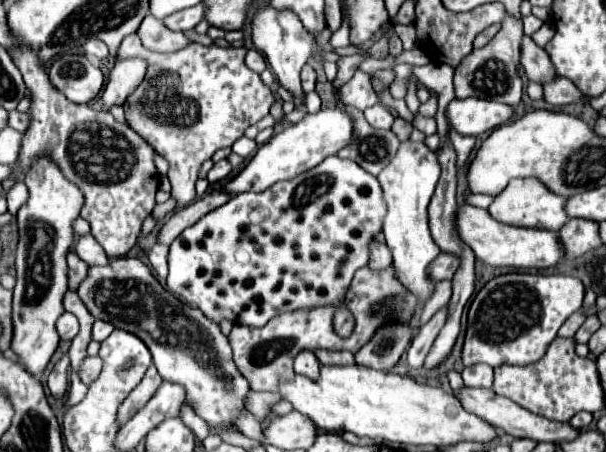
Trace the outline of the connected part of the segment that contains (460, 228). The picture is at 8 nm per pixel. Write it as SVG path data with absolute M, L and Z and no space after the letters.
M472 205L458 207L456 233L474 251L476 259L490 267L546 269L562 261L562 245L558 243L558 233L546 229L524 229L524 227L502 225L494 221L486 209L478 209Z

